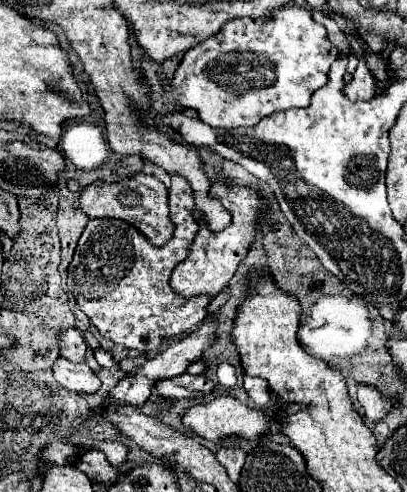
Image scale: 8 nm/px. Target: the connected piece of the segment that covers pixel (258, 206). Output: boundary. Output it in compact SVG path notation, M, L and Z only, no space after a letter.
M213 182L213 198L221 198L223 206L231 212L233 222L231 226L221 230L221 234L209 234L205 226L199 226L197 238L193 242L193 250L189 250L189 258L181 262L181 266L177 266L177 270L173 270L171 274L171 288L175 290L175 294L183 296L185 300L191 300L201 294L217 296L219 292L223 292L223 288L229 284L231 276L235 274L239 262L247 256L247 250L255 238L257 218L263 214L267 206L267 202L261 196L257 196L257 192L253 190L231 188L219 182Z

